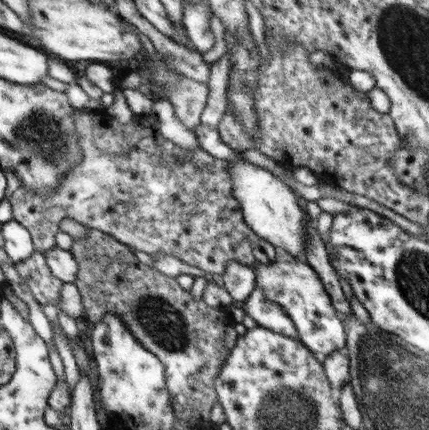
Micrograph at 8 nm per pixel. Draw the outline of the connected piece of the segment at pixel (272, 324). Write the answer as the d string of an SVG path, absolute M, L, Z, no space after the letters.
M255 288L244 302L244 314L251 316L258 326L284 334L289 338L300 340L294 322L282 309L282 306L269 300L260 288Z

